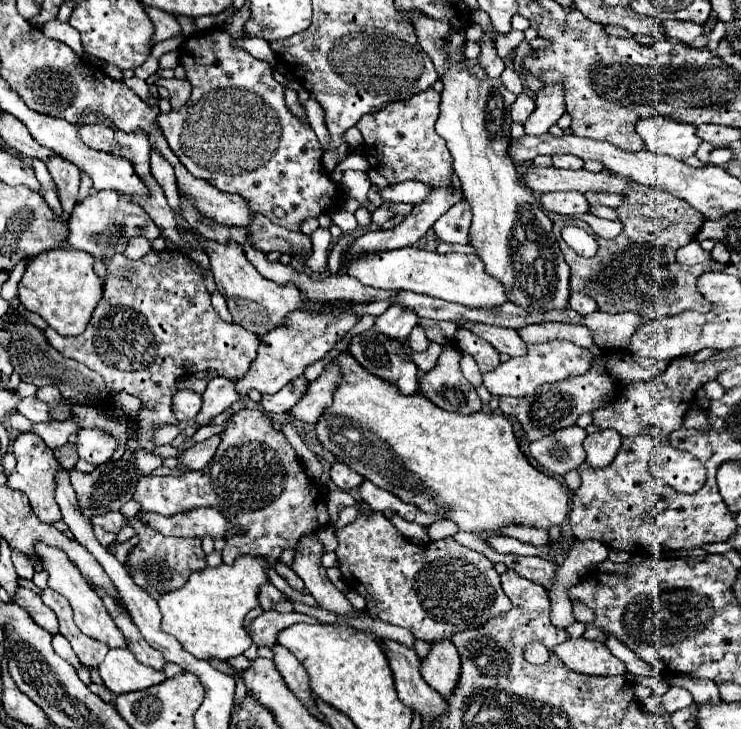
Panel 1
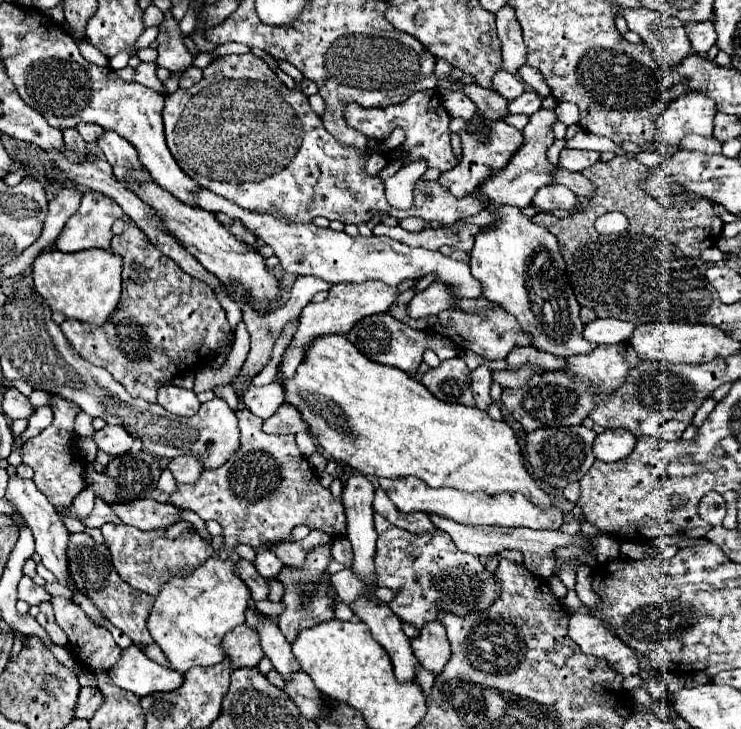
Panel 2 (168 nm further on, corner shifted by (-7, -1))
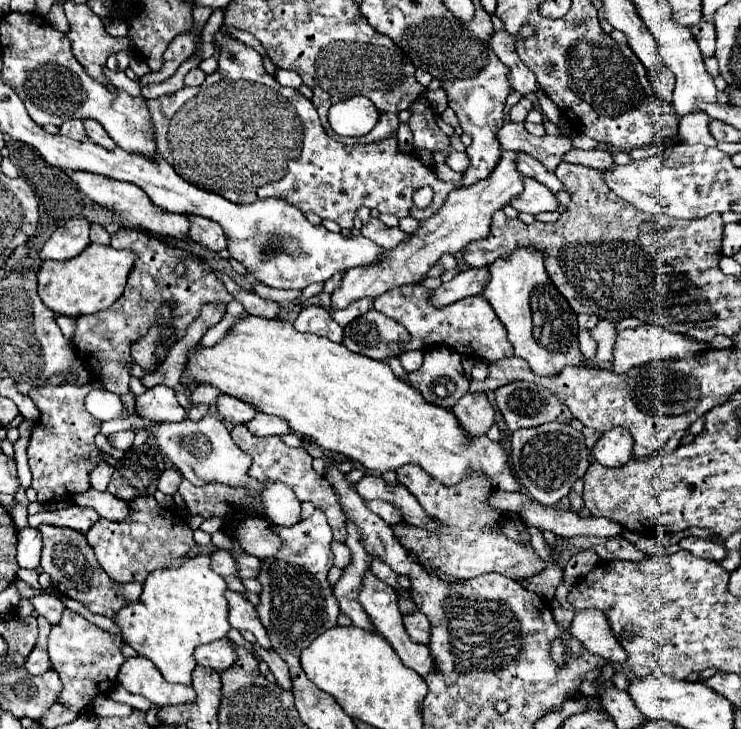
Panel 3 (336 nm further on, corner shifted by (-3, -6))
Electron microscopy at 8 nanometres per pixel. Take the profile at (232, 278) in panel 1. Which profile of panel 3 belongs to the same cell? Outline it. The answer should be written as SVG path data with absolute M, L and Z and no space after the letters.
M71 172L69 176L87 198L97 202L99 206L113 210L115 214L119 214L121 218L125 218L133 226L141 226L143 230L159 234L159 236L187 238L189 218L185 214L171 214L171 212L159 210L159 206L155 206L139 186L135 186L131 182L119 182L119 180L113 180L113 178L103 178L99 174L87 174L87 172Z

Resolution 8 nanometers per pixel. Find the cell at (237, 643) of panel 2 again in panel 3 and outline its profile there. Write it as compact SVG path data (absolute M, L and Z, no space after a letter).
M221 638L211 644L195 648L197 666L213 668L219 672L219 670L227 670L235 660L237 660L237 654L235 654L235 648L231 646L229 638Z

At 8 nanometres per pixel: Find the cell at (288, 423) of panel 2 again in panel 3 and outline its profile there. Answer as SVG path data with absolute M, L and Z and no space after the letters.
M255 414L255 418L251 422L247 422L247 428L257 434L257 436L281 436L281 434L289 434L291 428L287 426L287 422L283 422L283 418L271 416L271 414Z

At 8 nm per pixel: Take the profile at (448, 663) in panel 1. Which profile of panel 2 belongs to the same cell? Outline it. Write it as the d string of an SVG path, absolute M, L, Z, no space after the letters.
M439 621L425 625L419 637L411 641L411 647L415 657L419 657L419 663L433 675L443 673L443 667L451 659L451 643L447 641L447 633Z

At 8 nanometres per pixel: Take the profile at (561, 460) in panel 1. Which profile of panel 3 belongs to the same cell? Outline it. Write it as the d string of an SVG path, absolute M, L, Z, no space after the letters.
M549 422L539 428L515 430L511 434L511 458L513 472L527 490L527 494L543 504L553 506L563 496L569 494L573 482L587 472L587 448L585 438L579 430L573 430L569 424Z

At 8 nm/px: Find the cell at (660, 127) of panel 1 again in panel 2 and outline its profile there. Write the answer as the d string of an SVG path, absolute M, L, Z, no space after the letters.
M701 93L681 95L655 121L659 129L657 141L667 147L677 147L681 139L691 133L701 137L711 137L715 113L717 113L717 105L709 97Z

